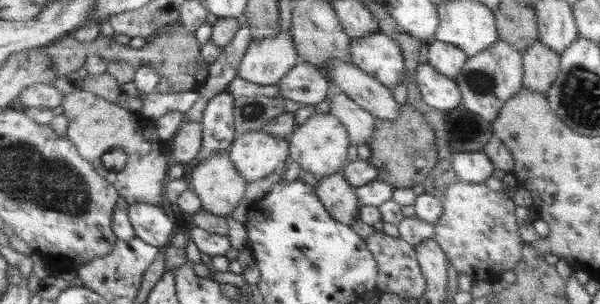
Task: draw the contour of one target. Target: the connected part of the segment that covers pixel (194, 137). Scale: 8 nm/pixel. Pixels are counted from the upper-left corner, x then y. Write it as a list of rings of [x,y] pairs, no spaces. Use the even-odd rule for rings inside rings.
[[[184,120],[176,137],[169,142],[173,162],[183,164],[198,156],[203,147],[203,130],[201,122]]]

